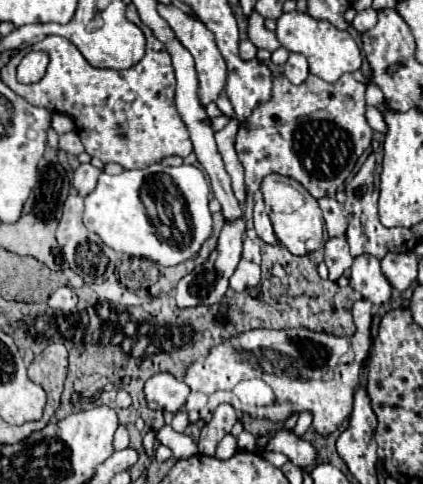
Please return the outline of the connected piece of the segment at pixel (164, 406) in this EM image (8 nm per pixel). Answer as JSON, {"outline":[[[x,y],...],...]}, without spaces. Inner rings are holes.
{"outline":[[[156,373],[146,381],[144,395],[150,409],[176,413],[184,407],[190,395],[190,387],[184,381],[176,379],[172,373]]]}

